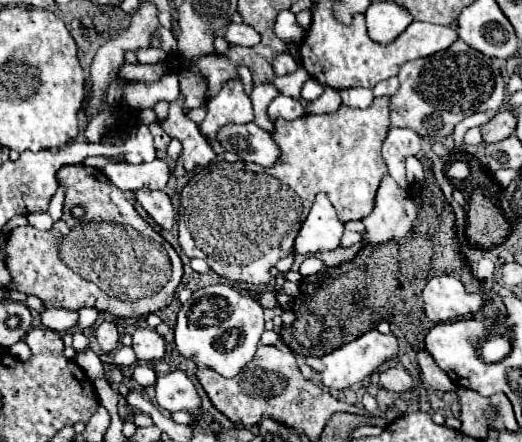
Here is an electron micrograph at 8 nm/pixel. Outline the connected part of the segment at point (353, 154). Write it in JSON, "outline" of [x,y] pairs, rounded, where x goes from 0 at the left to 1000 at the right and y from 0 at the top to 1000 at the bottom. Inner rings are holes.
{"outline":[[[726,219],[703,247],[676,247],[653,238],[642,260],[580,260],[565,274],[523,274],[519,310],[534,333],[534,360],[523,378],[496,378],[489,369],[435,369],[416,364],[389,378],[347,432],[343,468],[343,554],[358,581],[389,586],[420,627],[504,645],[519,631],[515,609],[554,572],[565,532],[600,459],[600,446],[619,432],[630,441],[657,505],[699,495],[718,455],[726,405],[741,391],[730,355],[730,324],[745,296],[745,224]]]}

